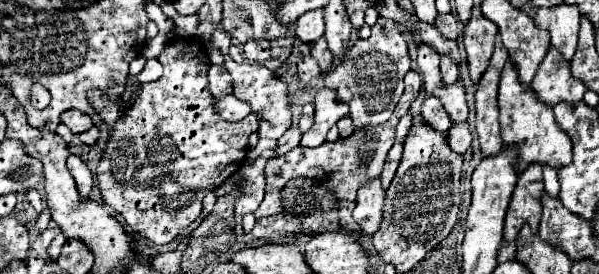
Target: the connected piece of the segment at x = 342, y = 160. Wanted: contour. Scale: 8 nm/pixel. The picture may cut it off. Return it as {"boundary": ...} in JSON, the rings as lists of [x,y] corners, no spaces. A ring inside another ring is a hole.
{"boundary":[[[409,71],[405,75],[405,91],[393,111],[393,117],[379,125],[379,127],[369,127],[369,129],[357,129],[353,135],[339,139],[335,143],[321,143],[321,147],[295,147],[289,153],[275,157],[271,161],[267,161],[265,167],[265,179],[267,179],[267,191],[265,191],[265,199],[261,201],[261,205],[255,211],[255,217],[269,217],[275,213],[281,213],[281,195],[279,191],[283,189],[283,185],[293,179],[293,177],[311,177],[315,181],[321,181],[323,185],[331,187],[331,191],[345,201],[355,201],[355,193],[357,187],[373,177],[381,175],[387,151],[391,149],[391,145],[395,143],[395,125],[397,121],[409,111],[411,101],[417,97],[419,89],[423,87],[421,83],[421,75],[415,71]]]}

